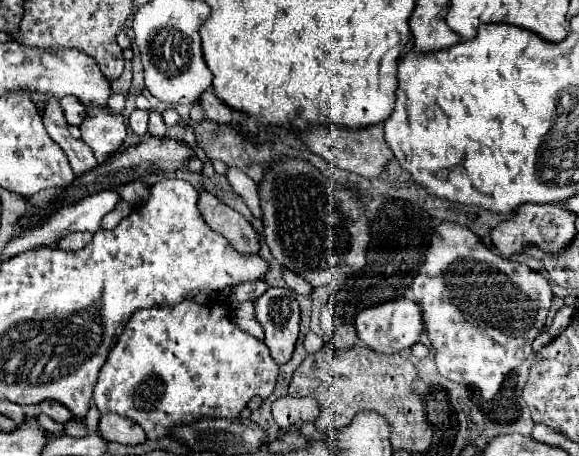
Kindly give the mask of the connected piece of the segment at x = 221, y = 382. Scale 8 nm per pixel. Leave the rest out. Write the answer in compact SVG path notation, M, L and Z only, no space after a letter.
M191 299L173 307L137 311L99 373L99 383L93 391L95 407L101 413L117 413L133 419L143 427L147 439L161 439L171 435L173 427L181 423L193 423L199 417L239 417L253 397L267 399L275 389L279 367L265 343L231 323L229 313L227 303L197 305Z

